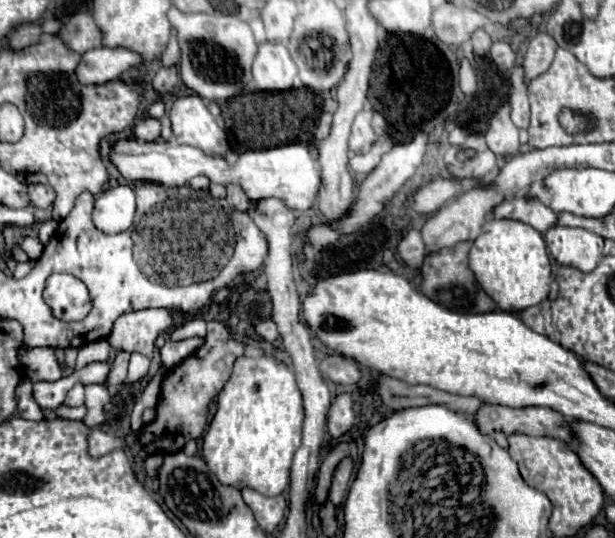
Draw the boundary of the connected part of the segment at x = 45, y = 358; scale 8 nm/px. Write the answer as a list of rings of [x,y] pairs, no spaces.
[[[24,348],[20,352],[20,362],[30,380],[35,377],[35,381],[54,382],[62,377],[62,369],[58,368],[58,360],[52,348]]]

